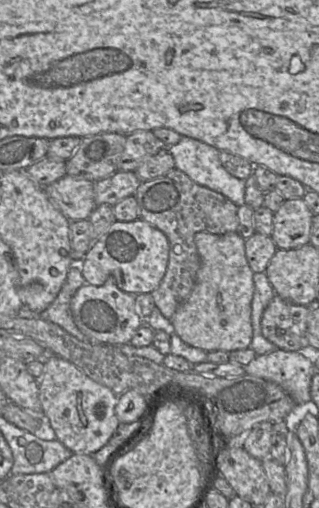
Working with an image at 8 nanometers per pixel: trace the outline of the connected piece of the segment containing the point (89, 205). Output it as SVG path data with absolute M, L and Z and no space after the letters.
M66 175L44 187L53 203L70 221L88 219L96 208L94 182Z

